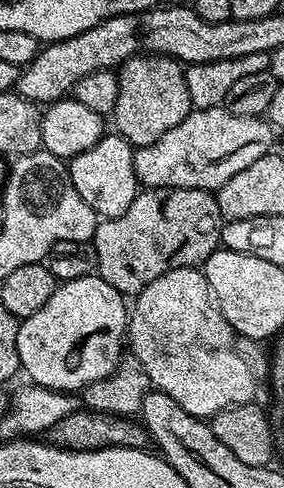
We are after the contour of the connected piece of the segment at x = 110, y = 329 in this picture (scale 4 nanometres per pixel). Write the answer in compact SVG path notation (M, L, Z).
M99 274L60 283L38 313L19 320L18 357L23 374L28 374L38 387L83 392L94 381L114 373L122 358L120 346L123 348L126 343L129 318L125 296Z

